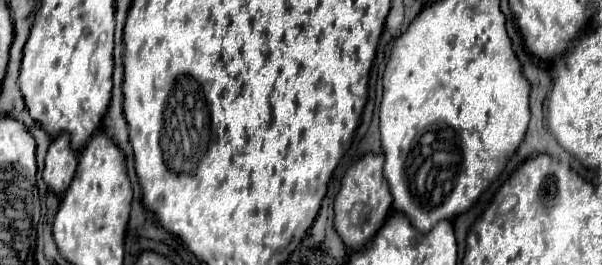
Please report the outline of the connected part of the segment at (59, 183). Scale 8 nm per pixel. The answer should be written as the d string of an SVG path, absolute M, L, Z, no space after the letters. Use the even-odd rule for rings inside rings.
M63 133L53 139L43 169L43 181L55 195L63 195L73 181L77 169L77 157L69 147L69 135Z

